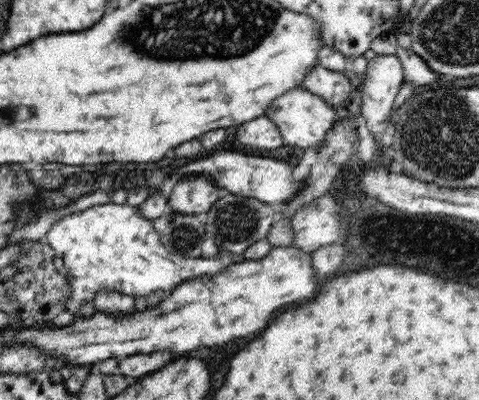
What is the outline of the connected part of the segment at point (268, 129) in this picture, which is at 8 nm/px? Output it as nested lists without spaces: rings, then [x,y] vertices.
[[[268,116],[258,118],[254,122],[248,122],[248,124],[240,126],[236,134],[238,134],[238,138],[242,144],[252,146],[252,148],[274,150],[274,148],[285,146],[280,129],[276,127],[276,123]]]

